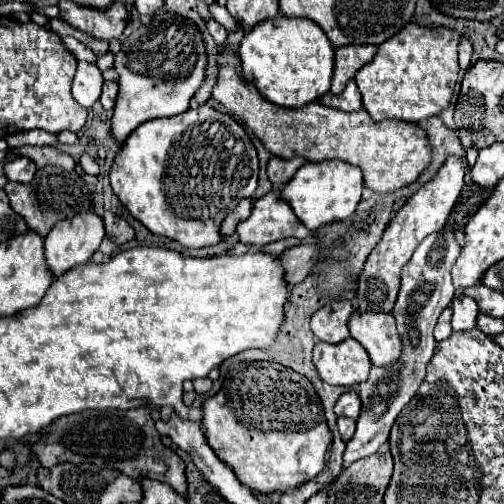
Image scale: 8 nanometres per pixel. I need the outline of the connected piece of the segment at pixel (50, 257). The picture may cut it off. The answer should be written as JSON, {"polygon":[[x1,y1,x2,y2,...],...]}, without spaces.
{"polygon":[[81,212,81,214,75,214,73,218,59,220,53,226,53,230,45,236,45,258,47,258,47,264,51,266,51,272,55,276,61,276,73,266,89,262,95,250,99,248,99,244,103,242,103,238,105,238,103,218,95,212]]}

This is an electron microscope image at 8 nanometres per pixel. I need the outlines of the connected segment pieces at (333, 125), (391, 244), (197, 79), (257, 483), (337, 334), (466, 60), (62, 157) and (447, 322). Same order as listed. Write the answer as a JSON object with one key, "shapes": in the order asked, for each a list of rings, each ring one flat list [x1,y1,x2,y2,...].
{"shapes":[[[221,46,219,50,219,74,211,96,227,108,229,114,239,118,239,122,249,128,263,146,281,158,303,156,309,162,323,160,345,160,363,170,365,186,373,192,393,192,401,186,413,184,417,176,431,162,431,146,427,134,413,122,403,120,381,120,375,122,365,110,343,112,327,108,319,102,309,102,301,108,283,108,259,94,255,84,247,82,241,70,241,60,235,50]],[[447,156,443,166,437,170,437,174,403,204,403,208,387,226,379,246,375,246,375,250,369,254,365,268,357,280,357,298,359,298,361,312,365,310,391,312,393,310,395,294,399,292,399,284,401,284,401,278,399,278,401,268,411,260,411,254,423,242,425,236,445,226,455,202,461,196,463,178,465,178,465,158]],[[159,12,157,18,151,18,149,24,139,26,135,32,123,38,121,50,115,54,115,70,119,74,119,94,111,116,111,136,115,138,117,146,121,146,129,138,129,134,147,120,183,114,189,108,189,100,193,98,195,90,205,80,205,64,207,64,207,54,201,34,191,22,187,22,177,14]],[[267,360,235,362,229,366,223,388,203,402,203,428,213,452,235,472,239,482,245,482,259,494,285,492,315,478,325,468,325,456,333,440,313,384,305,376]],[[339,300,325,304,311,316,311,330,317,340,339,344,349,336,347,320,353,314,353,306,349,300]],[[461,38,461,42,459,42,459,66,461,68,469,68,469,64,471,64,471,54,473,54,473,44,471,44,471,40,469,38]],[[21,146,17,150,17,154,23,154,23,156,31,158,33,162,37,162,39,168,43,168,47,164,59,166,59,168,65,168,65,170,75,168,75,160,55,146]],[[445,308,441,312,441,318,437,320,437,326,433,330,433,336,437,340,445,340,445,338,451,336,451,332,453,332,453,328,451,328,451,308]]]}

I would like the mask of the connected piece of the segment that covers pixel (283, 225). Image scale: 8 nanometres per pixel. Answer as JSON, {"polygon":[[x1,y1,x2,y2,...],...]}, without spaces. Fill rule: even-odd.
{"polygon":[[271,190,255,200,251,216,237,226,239,240,243,244,263,246,283,238,299,238,312,242,315,231,311,231,293,214,291,206,281,198,279,190]]}

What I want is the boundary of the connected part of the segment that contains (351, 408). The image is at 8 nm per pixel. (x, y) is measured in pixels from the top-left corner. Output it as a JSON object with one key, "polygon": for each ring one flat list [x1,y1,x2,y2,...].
{"polygon":[[355,390,345,392,339,396,337,404,335,404,335,414,337,416,349,416,349,418,357,418,361,412,361,402]]}

